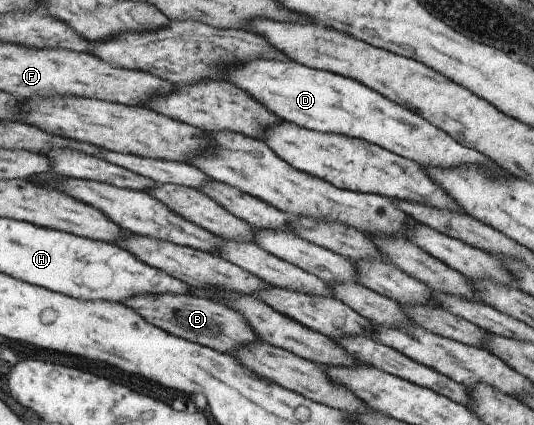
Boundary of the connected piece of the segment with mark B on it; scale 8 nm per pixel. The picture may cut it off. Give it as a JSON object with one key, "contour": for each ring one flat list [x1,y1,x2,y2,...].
{"contour":[[144,294,130,298,124,305,137,311,138,315,141,315,148,323,154,324,173,336,196,342,217,352,232,354,242,346,253,344,258,339,241,313,206,296]]}

